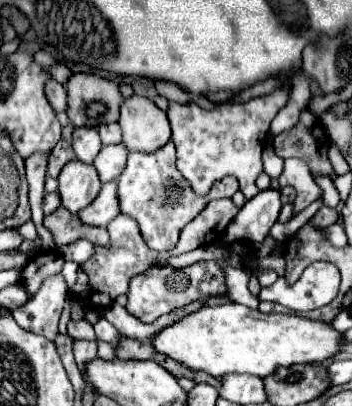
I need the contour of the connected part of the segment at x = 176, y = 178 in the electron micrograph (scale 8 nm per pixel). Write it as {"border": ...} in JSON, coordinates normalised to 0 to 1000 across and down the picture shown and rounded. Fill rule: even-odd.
{"border":[[[480,347],[452,372],[435,372],[435,377],[389,377],[389,372],[366,377],[361,411],[338,436],[344,525],[389,539],[412,599],[435,618],[497,613],[514,564],[531,549],[543,549],[565,530],[565,520],[577,520],[577,510],[588,510],[594,495],[662,485],[668,470],[679,470],[673,441],[639,436],[639,441],[628,441],[605,456],[594,480],[582,480],[582,485],[554,480],[543,470],[537,451],[509,431],[503,411],[497,411],[497,357],[491,357],[491,347]]]}

